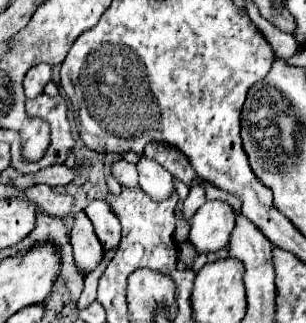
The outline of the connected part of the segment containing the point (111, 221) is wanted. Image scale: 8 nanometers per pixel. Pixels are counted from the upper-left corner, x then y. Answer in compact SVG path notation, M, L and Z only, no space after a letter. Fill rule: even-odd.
M103 199L103 201L91 201L85 209L87 217L91 219L93 227L95 227L95 233L101 241L101 245L107 249L115 247L119 243L119 237L121 237L121 223L117 219L117 215L113 215L113 209L109 207L109 203Z

